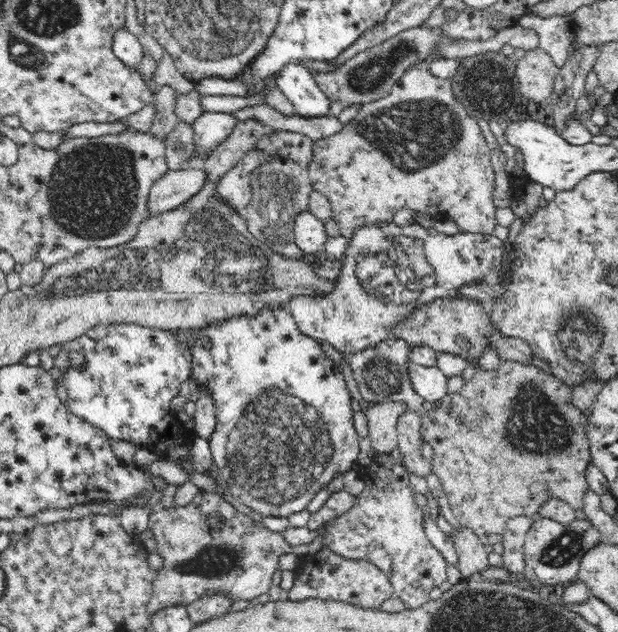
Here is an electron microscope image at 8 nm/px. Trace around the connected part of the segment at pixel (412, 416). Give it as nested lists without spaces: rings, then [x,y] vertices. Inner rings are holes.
[[[405,411],[398,418],[398,447],[409,471],[425,478],[432,473],[432,464],[421,456],[421,425],[422,417],[413,411]]]

